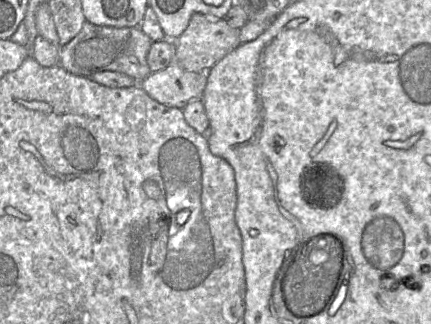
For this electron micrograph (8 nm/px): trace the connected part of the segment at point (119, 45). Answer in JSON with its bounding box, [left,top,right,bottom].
[59,21,152,84]

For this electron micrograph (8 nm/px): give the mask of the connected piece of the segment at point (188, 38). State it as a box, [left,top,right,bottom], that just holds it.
[173,13,241,72]

